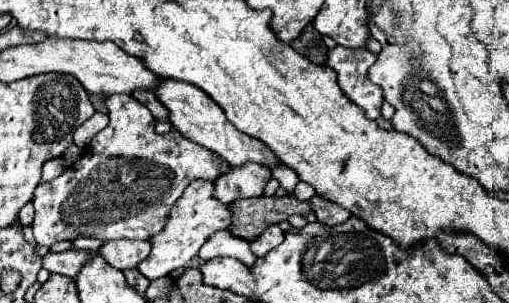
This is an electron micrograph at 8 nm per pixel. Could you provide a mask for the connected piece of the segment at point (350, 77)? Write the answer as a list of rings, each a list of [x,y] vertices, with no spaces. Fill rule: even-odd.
[[[333,47],[327,51],[325,65],[337,73],[337,83],[341,91],[361,109],[369,119],[377,119],[381,115],[383,93],[367,79],[367,69],[375,63],[375,55],[367,49],[347,49]]]

